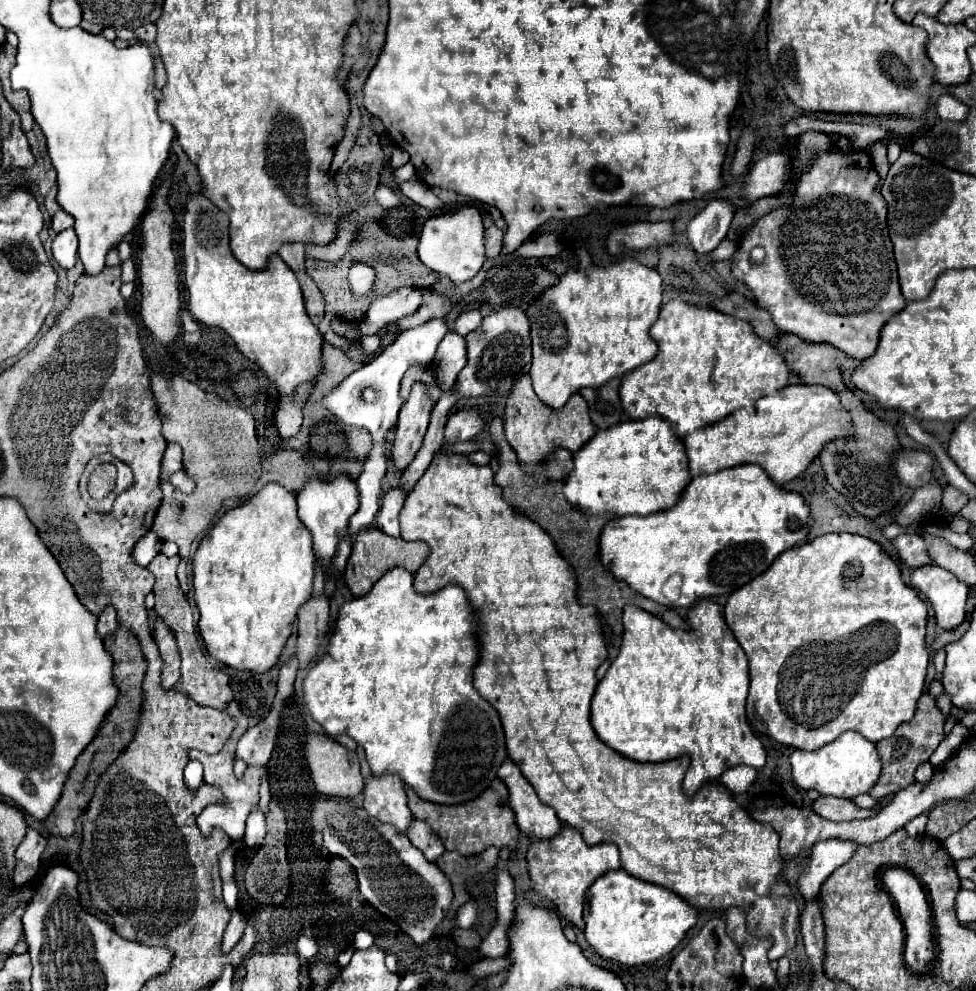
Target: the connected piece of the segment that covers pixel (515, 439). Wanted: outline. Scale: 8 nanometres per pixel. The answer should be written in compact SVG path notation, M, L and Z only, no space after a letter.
M524 374L514 384L508 396L504 432L506 432L508 444L514 448L518 456L518 464L522 464L526 472L532 472L536 470L534 466L540 466L556 448L568 448L572 452L578 452L596 434L596 428L588 416L588 404L580 394L574 394L564 408L552 410L538 400L538 396L532 390L530 376Z

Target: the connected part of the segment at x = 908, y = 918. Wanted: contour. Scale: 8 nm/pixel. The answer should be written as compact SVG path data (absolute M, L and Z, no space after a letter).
M888 868L884 872L884 876L882 876L882 884L884 884L886 892L890 892L892 900L896 902L896 906L900 908L900 918L902 918L904 930L906 930L904 960L914 972L924 972L924 968L928 968L934 962L934 958L936 958L936 944L934 944L934 936L930 934L932 912L928 908L928 902L926 902L926 896L922 892L922 886L914 878L914 874L910 874L904 868Z

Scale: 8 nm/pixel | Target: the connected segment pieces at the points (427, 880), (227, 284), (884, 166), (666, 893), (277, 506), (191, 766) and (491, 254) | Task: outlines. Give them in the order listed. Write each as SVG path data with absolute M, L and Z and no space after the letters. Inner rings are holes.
M324 796L314 802L310 822L314 828L324 828L324 848L354 866L362 896L380 914L398 924L416 944L424 944L432 938L452 904L452 882L410 844L406 834L396 832L390 824L372 820L364 808L342 806ZM330 830L334 830L334 834L330 834Z
M202 194L188 196L188 206L184 212L184 284L188 290L188 310L190 314L206 324L224 328L232 340L236 342L238 350L250 360L256 362L264 374L274 382L280 396L294 396L296 388L304 382L316 384L318 376L324 372L322 362L322 334L312 324L310 316L306 314L302 290L294 276L294 272L278 258L270 258L270 266L266 270L248 270L240 264L228 244L228 220L222 210L218 210L208 198Z
M876 142L876 144L870 146L870 150L872 150L874 168L876 168L878 176L882 176L880 180L884 180L886 174L888 174L888 168L890 168L890 164L888 164L888 160L886 160L886 146L884 146L882 142Z
M612 870L612 872L600 876L594 882L594 886L588 890L588 904L584 910L584 922L586 922L584 936L602 958L616 960L624 966L640 966L640 964L656 962L662 956L670 954L682 942L686 932L696 926L698 908L690 906L684 898L680 898L676 892L670 892L668 888L634 878L626 870Z
M266 484L248 502L228 510L202 538L194 554L194 598L200 610L198 630L208 654L236 670L268 672L280 658L300 606L312 596L314 552L308 528L296 514L296 496L280 484Z
M190 760L184 770L184 782L188 788L198 788L202 784L202 764L198 760Z
M490 226L486 228L486 234L484 234L484 240L486 240L486 256L488 258L496 258L502 250L502 238L504 238L504 232L496 226Z

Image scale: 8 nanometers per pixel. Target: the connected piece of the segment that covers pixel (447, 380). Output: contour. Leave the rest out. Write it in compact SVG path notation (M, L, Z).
M448 332L438 346L434 368L438 374L438 384L442 390L450 390L456 382L458 372L466 364L466 340L454 332Z

